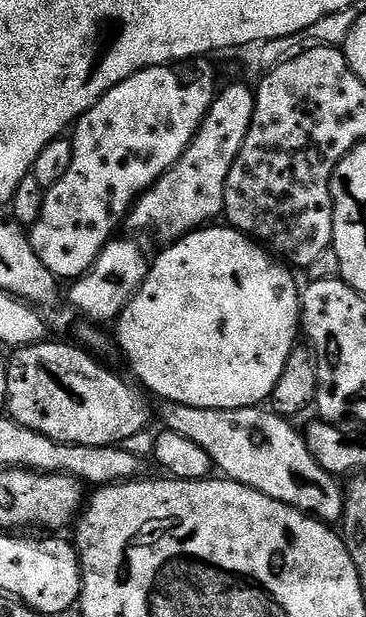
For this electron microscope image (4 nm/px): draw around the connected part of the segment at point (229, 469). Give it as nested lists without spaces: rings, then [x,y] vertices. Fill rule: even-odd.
[[[174,404],[164,405],[162,425],[168,430],[178,432],[193,440],[193,444],[205,448],[211,457],[211,465],[216,471],[219,470],[224,479],[239,482],[242,486],[253,488],[265,496],[269,496],[278,502],[284,502],[295,510],[301,510],[304,514],[311,515],[328,524],[335,524],[343,516],[343,486],[338,482],[336,475],[325,472],[321,464],[309,452],[306,437],[299,434],[291,427],[288,419],[272,412],[267,408],[241,408],[240,410],[214,410],[213,408],[193,408],[192,406],[177,406]]]

